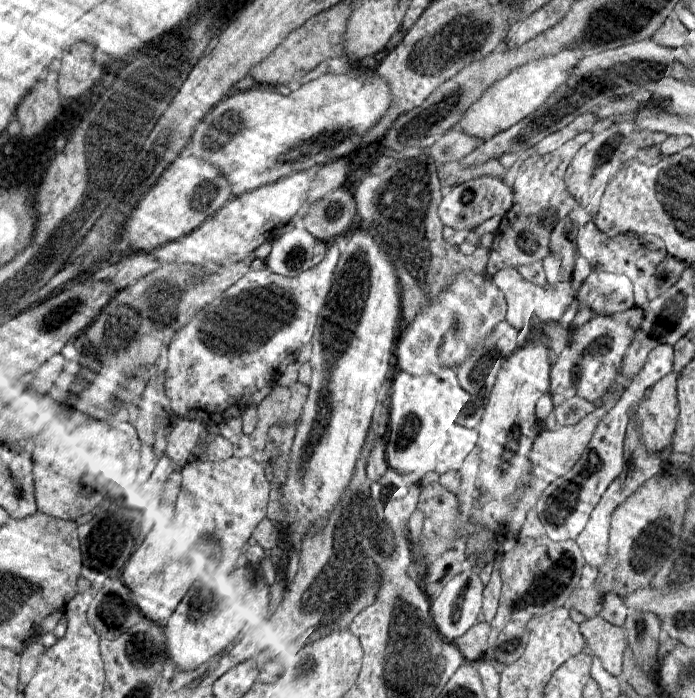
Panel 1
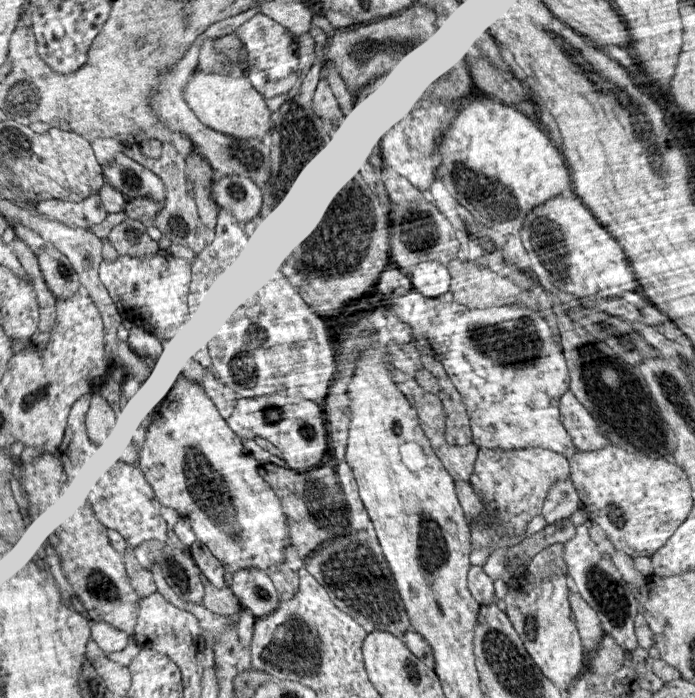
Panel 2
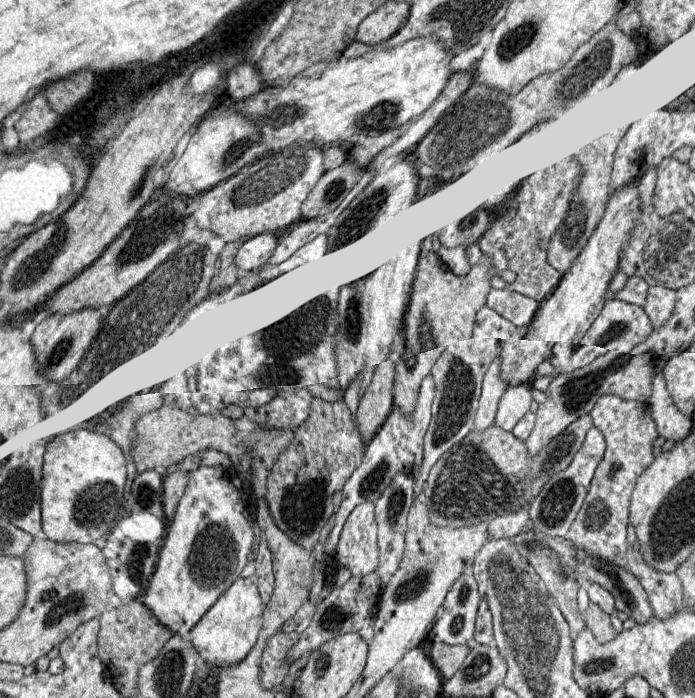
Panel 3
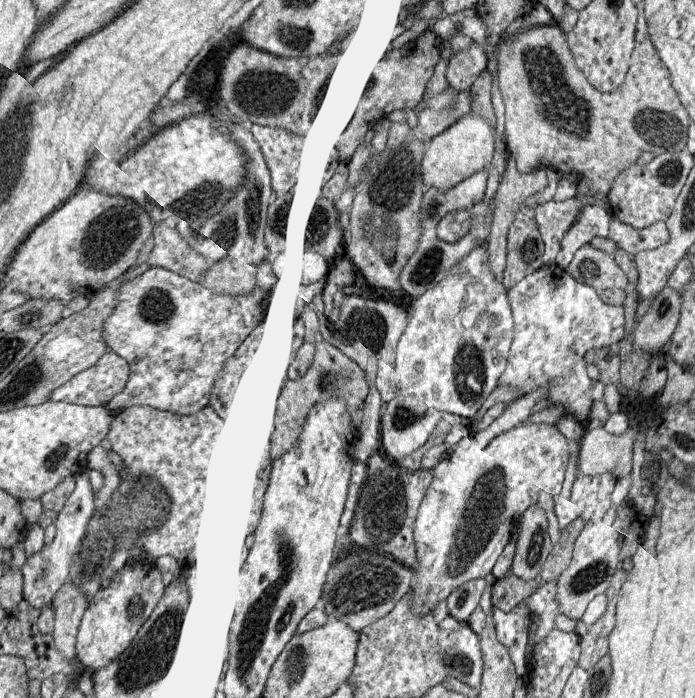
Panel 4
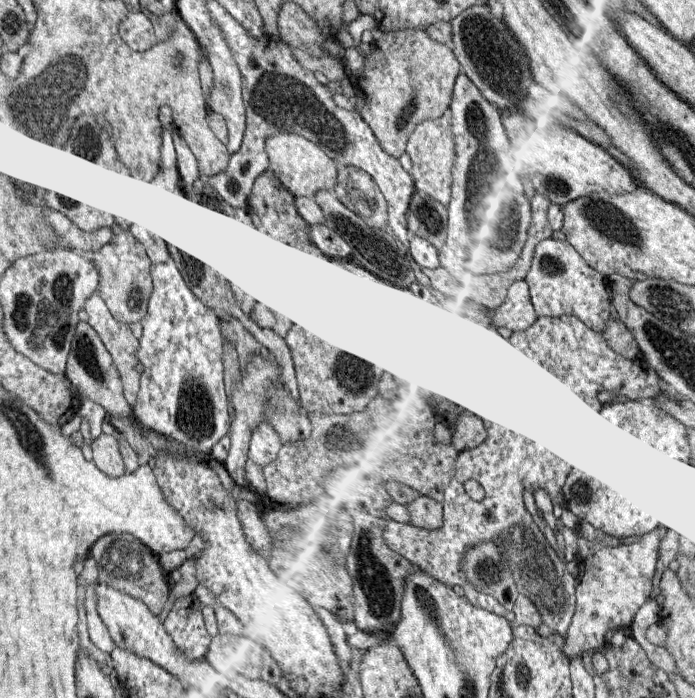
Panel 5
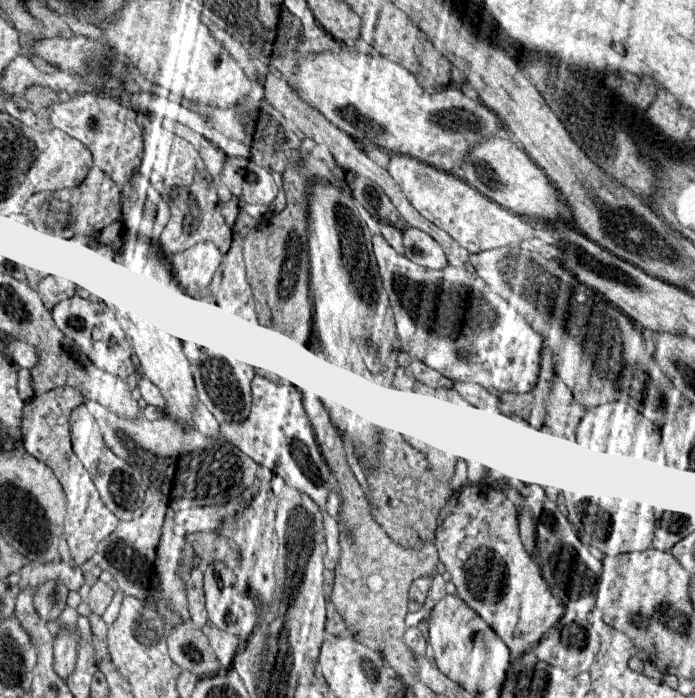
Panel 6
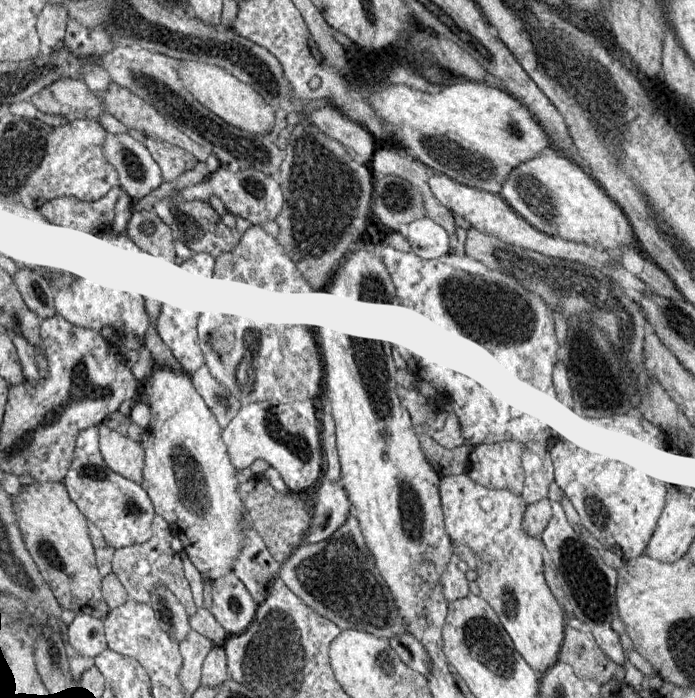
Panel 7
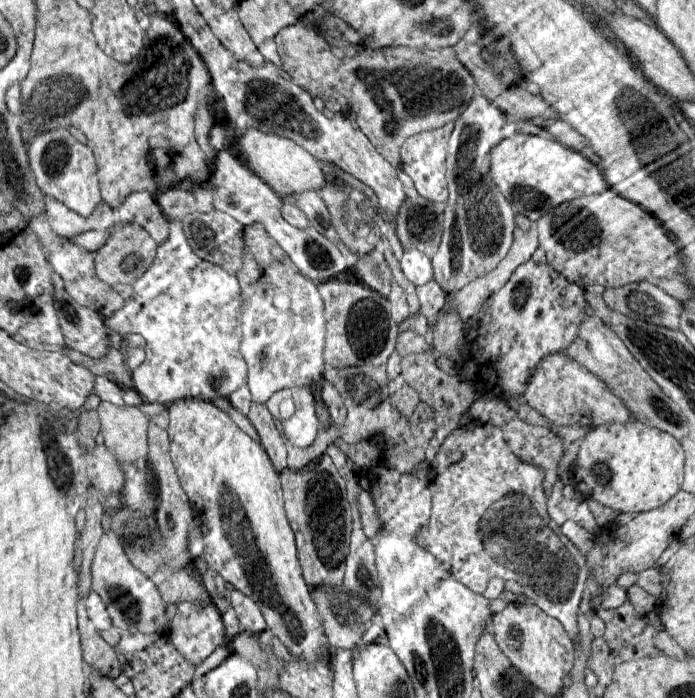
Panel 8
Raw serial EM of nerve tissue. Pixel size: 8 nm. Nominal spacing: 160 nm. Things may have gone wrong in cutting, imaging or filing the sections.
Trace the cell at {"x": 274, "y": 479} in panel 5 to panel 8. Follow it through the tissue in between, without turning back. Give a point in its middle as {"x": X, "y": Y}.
{"x": 365, "y": 393}

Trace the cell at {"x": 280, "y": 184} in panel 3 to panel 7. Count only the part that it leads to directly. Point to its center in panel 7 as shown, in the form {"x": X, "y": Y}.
{"x": 488, "y": 213}

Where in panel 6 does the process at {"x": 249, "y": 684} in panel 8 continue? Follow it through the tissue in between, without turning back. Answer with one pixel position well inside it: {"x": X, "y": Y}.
{"x": 281, "y": 668}

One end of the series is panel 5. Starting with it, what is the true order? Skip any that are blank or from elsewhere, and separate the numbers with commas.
5, 8, 4, 2, 7, 1, 6, 3

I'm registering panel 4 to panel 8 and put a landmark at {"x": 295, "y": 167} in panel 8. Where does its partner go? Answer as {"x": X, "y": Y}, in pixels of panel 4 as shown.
{"x": 430, "y": 174}

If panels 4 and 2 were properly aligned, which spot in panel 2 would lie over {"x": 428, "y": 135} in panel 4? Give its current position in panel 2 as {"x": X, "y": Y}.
{"x": 281, "y": 101}

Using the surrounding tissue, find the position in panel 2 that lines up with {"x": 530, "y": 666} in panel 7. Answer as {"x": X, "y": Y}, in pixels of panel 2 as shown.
{"x": 547, "y": 671}

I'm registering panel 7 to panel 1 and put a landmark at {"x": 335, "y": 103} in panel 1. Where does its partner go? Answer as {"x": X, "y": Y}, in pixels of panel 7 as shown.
{"x": 382, "y": 90}

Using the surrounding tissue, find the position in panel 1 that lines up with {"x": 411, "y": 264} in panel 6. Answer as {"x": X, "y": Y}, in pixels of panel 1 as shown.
{"x": 305, "y": 273}

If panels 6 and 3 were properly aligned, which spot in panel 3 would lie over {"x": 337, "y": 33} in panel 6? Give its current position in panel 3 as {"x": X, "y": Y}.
{"x": 376, "y": 36}

